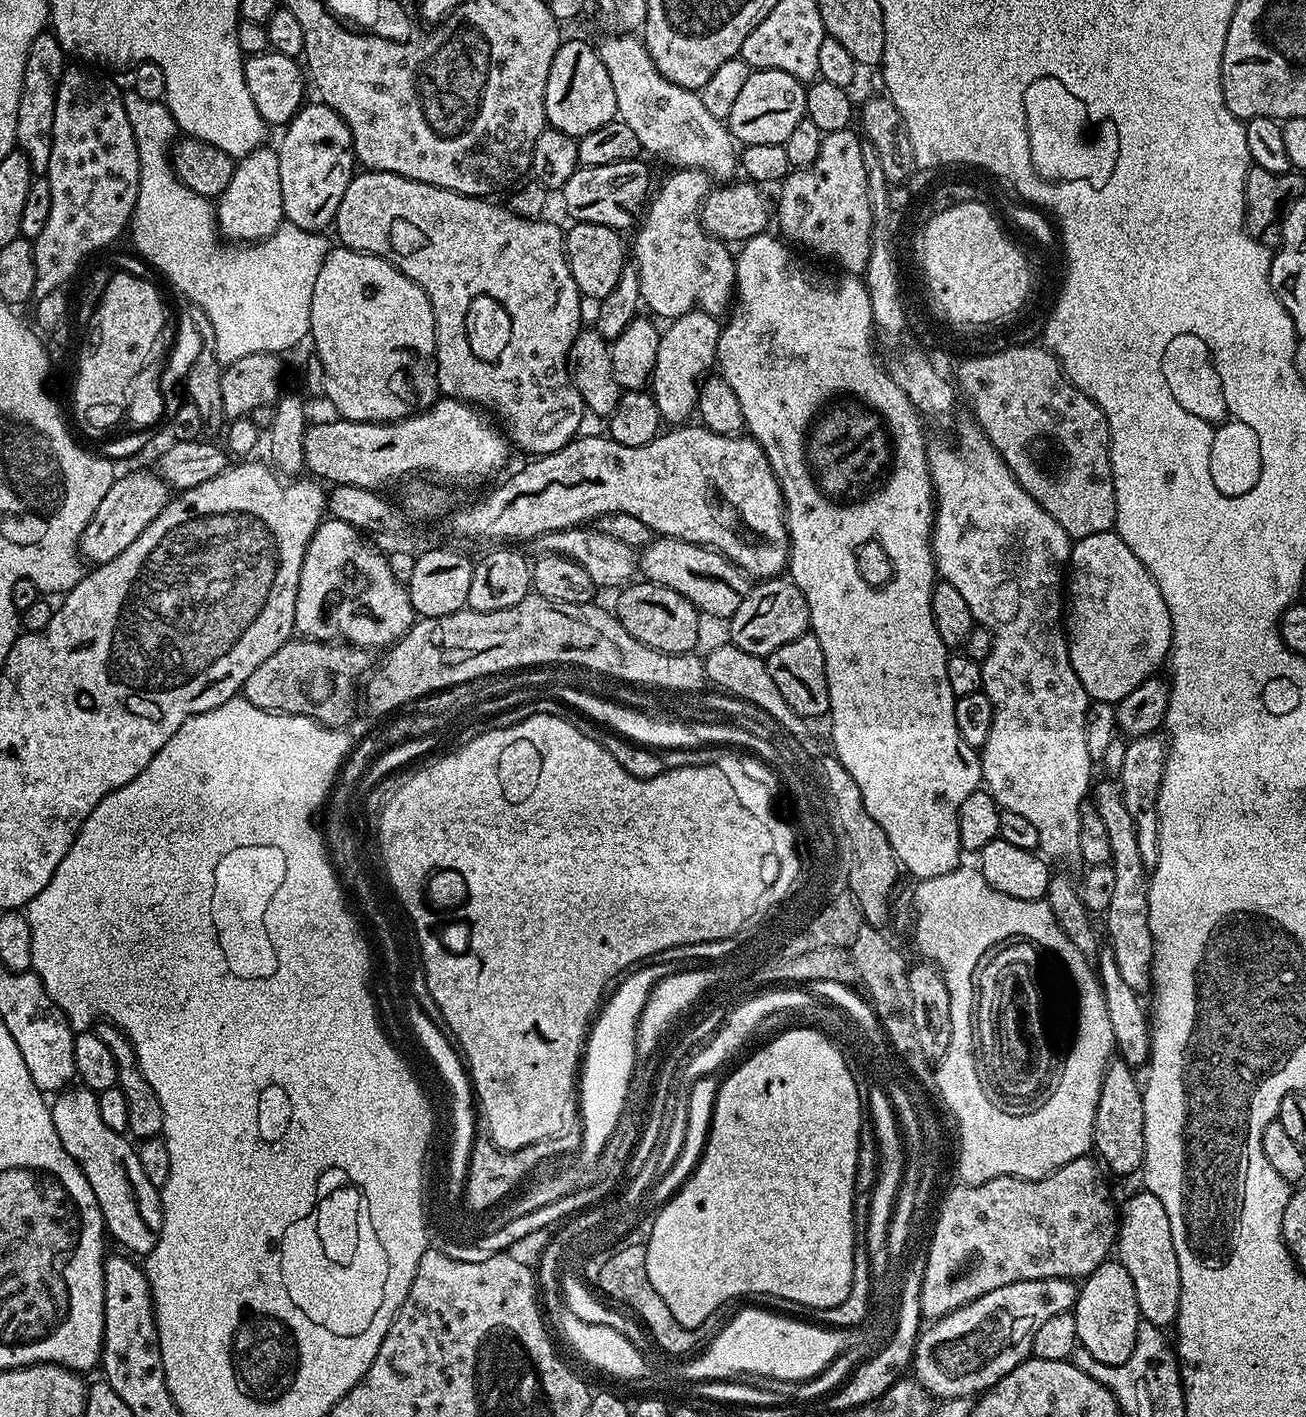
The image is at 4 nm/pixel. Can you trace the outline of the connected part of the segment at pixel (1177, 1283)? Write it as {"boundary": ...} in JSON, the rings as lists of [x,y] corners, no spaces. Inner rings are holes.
{"boundary":[[[1147,1190],[1128,1197],[1118,1210],[1116,1258],[1126,1267],[1134,1283],[1134,1294],[1145,1323],[1159,1328],[1173,1325],[1181,1298],[1181,1274],[1170,1235],[1170,1220],[1166,1208]]]}

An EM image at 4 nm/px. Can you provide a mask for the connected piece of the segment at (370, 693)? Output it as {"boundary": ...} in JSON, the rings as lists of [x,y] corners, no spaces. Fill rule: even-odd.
{"boundary":[[[529,594],[518,606],[510,606],[510,610],[465,610],[417,619],[410,631],[391,645],[367,673],[362,688],[362,712],[364,708],[366,715],[384,718],[403,709],[400,708],[403,704],[411,705],[442,688],[452,688],[479,676],[528,670],[533,666],[577,664],[618,678],[628,686],[656,688],[665,693],[696,694],[705,687],[704,662],[699,655],[654,650],[626,634],[615,615],[598,605],[554,602]]]}

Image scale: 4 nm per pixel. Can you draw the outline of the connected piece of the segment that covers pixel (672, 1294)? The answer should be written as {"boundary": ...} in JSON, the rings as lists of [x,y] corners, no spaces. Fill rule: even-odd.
{"boundary":[[[796,1031],[793,1036],[784,1036],[783,1042],[770,1044],[767,1052],[760,1052],[757,1057],[748,1057],[750,1066],[742,1069],[742,1074],[737,1074],[734,1082],[720,1086],[720,1091],[716,1094],[716,1108],[712,1112],[712,1129],[708,1132],[708,1142],[704,1147],[702,1158],[698,1162],[698,1170],[694,1173],[691,1182],[683,1187],[683,1193],[678,1194],[678,1198],[668,1201],[660,1209],[657,1214],[657,1220],[651,1227],[649,1234],[649,1246],[646,1249],[646,1274],[650,1278],[650,1286],[660,1288],[659,1296],[664,1296],[664,1300],[668,1300],[668,1304],[672,1304],[671,1312],[676,1312],[676,1316],[680,1316],[680,1322],[694,1322],[700,1320],[700,1316],[704,1316],[704,1312],[708,1312],[711,1308],[716,1308],[716,1304],[720,1304],[720,1300],[724,1300],[724,1296],[732,1296],[732,1292],[741,1292],[746,1298],[752,1296],[752,1292],[756,1296],[765,1296],[771,1298],[786,1298],[790,1302],[798,1302],[807,1308],[833,1308],[842,1302],[846,1302],[846,1298],[850,1294],[850,1286],[854,1282],[854,1262],[856,1261],[857,1243],[852,1243],[854,1231],[852,1225],[852,1209],[854,1207],[854,1169],[858,1166],[859,1158],[859,1134],[862,1127],[860,1120],[860,1112],[862,1116],[862,1092],[856,1088],[854,1078],[851,1077],[850,1070],[845,1067],[844,1057],[834,1058],[834,1054],[830,1050],[826,1050],[826,1046],[822,1042],[818,1042],[818,1037],[811,1034],[802,1034]]]}

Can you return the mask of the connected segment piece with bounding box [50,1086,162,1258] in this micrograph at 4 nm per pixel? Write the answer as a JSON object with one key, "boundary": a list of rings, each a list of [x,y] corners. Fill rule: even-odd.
{"boundary":[[[69,1086],[51,1101],[50,1107],[54,1130],[58,1130],[66,1154],[79,1164],[90,1182],[90,1190],[94,1190],[98,1198],[107,1235],[111,1239],[113,1236],[124,1247],[121,1249],[140,1258],[147,1257],[160,1237],[162,1210],[159,1191],[150,1186],[146,1173],[142,1171],[142,1162],[138,1162],[133,1141],[125,1133],[110,1130],[110,1126],[102,1122],[98,1095],[89,1088]]]}

